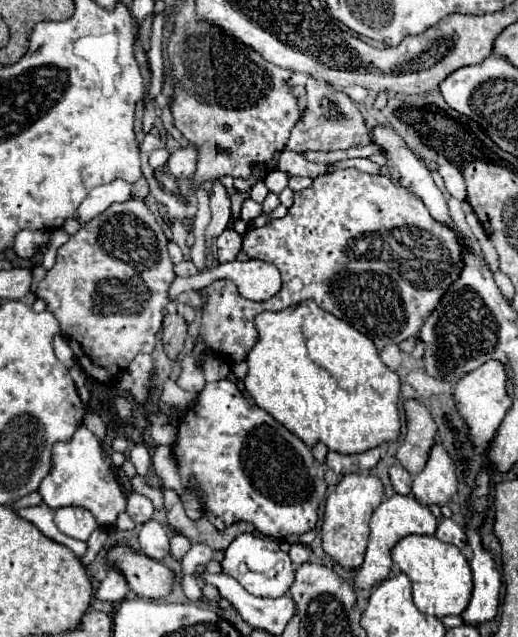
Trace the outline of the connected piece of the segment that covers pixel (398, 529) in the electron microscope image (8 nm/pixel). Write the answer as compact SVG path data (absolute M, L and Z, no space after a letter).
M392 495L390 499L382 501L382 505L372 513L370 517L370 539L368 539L368 549L366 549L366 559L362 563L362 567L356 569L356 585L358 587L372 587L380 581L384 581L390 573L392 567L392 559L390 559L390 551L392 547L404 539L406 535L434 535L438 527L438 519L432 515L432 511L428 507L424 507L422 503L418 503L414 497L408 495Z

